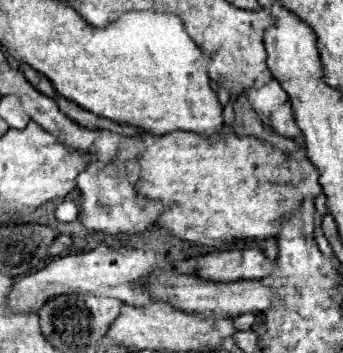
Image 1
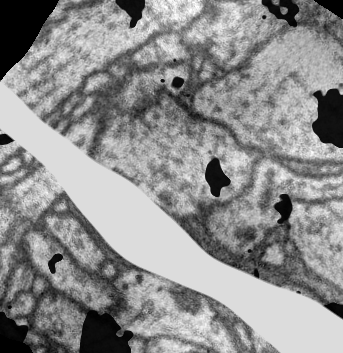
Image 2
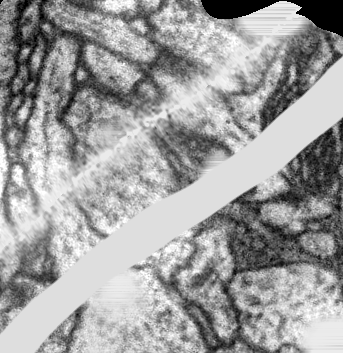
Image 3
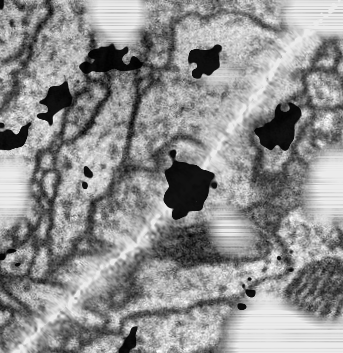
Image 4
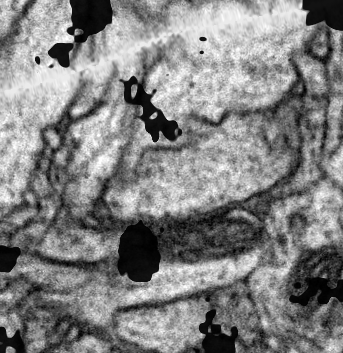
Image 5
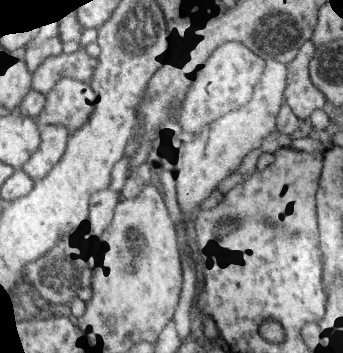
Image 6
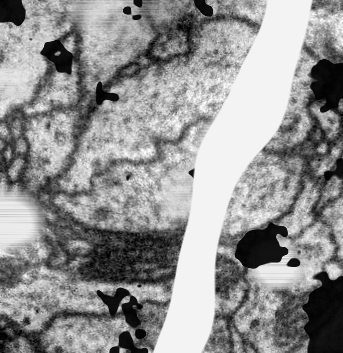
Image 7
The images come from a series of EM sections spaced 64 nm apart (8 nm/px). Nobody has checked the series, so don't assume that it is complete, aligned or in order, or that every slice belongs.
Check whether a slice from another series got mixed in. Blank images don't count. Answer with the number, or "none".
6

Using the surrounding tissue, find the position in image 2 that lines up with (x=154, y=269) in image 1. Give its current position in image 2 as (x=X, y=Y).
(x=142, y=297)

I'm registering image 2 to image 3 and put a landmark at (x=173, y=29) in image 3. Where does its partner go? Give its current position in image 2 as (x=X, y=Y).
(x=55, y=309)

